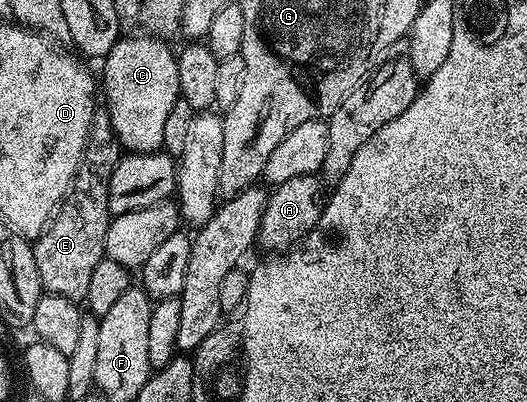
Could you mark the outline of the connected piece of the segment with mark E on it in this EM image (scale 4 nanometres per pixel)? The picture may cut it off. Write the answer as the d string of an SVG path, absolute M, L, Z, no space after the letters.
M95 106L88 141L59 196L58 208L30 239L39 292L51 299L66 302L75 309L89 300L96 261L107 254L106 238L112 216L106 211L106 186L108 173L112 173L112 165L120 157L118 144L110 124L110 114L106 112L105 106Z

